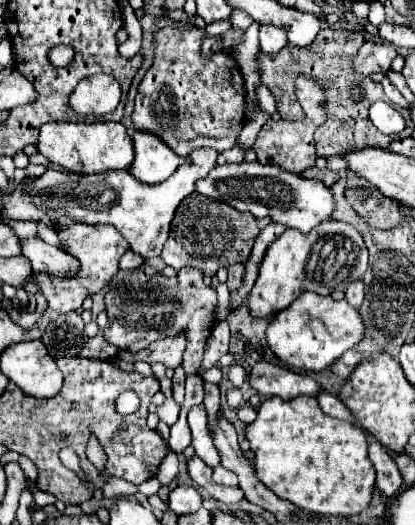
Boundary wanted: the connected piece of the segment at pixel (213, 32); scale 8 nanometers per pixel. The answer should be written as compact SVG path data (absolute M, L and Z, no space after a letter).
M224 20L224 22L216 22L216 24L210 24L210 26L204 28L204 36L206 36L206 38L214 38L214 36L224 34L228 28L230 28L230 22L228 22L228 20Z

